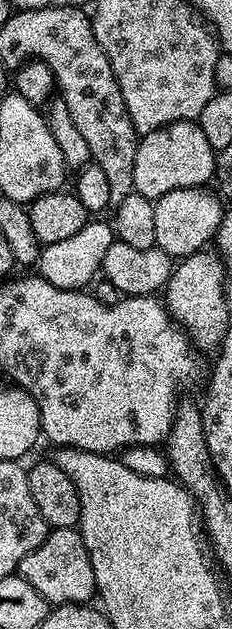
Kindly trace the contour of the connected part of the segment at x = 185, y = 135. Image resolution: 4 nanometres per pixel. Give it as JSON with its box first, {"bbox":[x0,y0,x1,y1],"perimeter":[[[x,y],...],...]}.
{"bbox":[134,121,216,202],"perimeter":[[[177,121],[145,134],[138,142],[134,168],[134,192],[155,202],[177,189],[196,189],[216,173],[216,150],[208,143],[197,123]]]}

